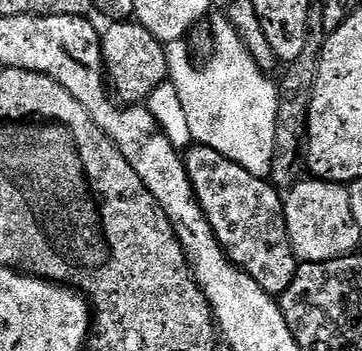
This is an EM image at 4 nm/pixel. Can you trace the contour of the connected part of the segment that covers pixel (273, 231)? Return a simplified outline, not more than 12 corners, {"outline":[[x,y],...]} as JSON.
{"outline":[[203,144],[197,200],[238,268],[281,296],[298,261],[284,200]]}

